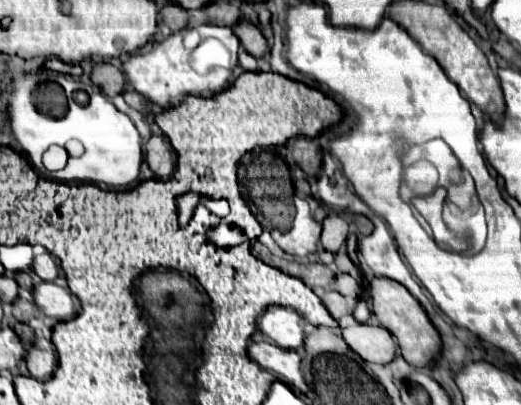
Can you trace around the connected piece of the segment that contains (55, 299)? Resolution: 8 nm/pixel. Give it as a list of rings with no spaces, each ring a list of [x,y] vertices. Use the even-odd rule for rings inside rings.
[[[54,282],[36,284],[34,286],[34,302],[46,316],[50,316],[58,322],[70,320],[76,314],[72,294],[66,288],[60,288]]]

